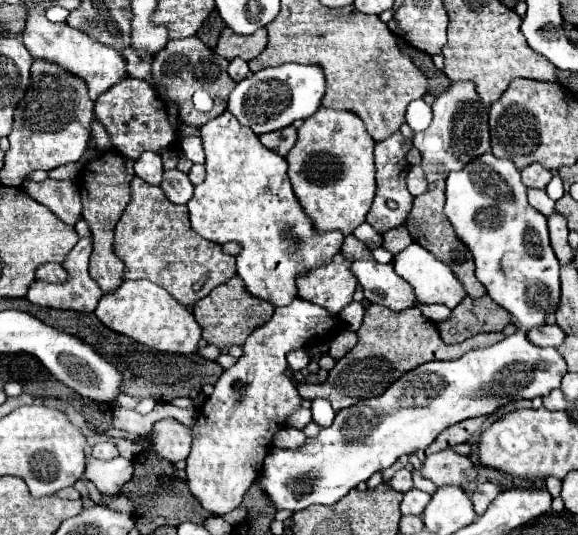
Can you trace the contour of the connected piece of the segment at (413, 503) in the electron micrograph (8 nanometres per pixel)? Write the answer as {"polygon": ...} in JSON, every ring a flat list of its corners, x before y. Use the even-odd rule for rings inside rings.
{"polygon":[[412,488,410,492,404,494,400,510,402,510,402,514,416,514,416,516,420,516,428,502,430,502,430,494,426,494,426,492,418,490,418,488]]}

